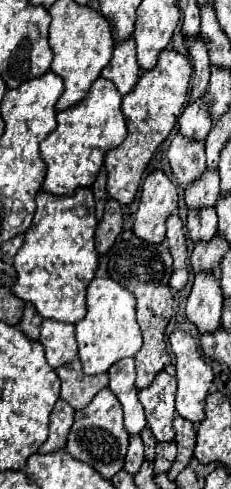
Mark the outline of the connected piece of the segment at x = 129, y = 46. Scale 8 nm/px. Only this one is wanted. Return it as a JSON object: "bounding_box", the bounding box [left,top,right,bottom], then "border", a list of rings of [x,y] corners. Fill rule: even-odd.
{"bounding_box":[101,37,139,95],"border":[[[129,37],[121,43],[115,45],[115,53],[109,61],[109,65],[101,71],[105,79],[111,79],[115,87],[119,89],[121,95],[129,93],[133,85],[139,79],[139,63],[137,63],[137,53],[135,53],[135,39]]]}

